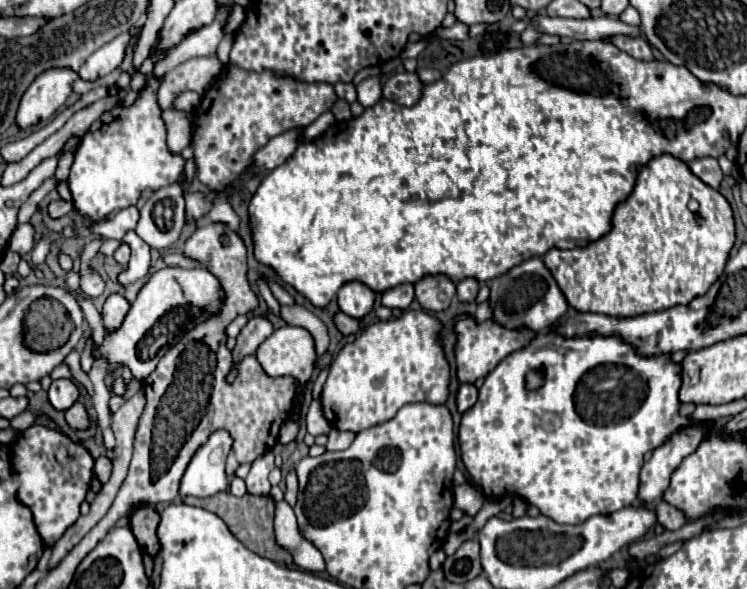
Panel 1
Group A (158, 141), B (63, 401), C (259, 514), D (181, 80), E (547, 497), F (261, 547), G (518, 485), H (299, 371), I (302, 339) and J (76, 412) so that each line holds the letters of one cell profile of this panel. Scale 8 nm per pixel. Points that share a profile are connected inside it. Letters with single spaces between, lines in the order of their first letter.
A
B
C F
D
E G
H I
J

